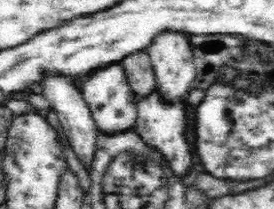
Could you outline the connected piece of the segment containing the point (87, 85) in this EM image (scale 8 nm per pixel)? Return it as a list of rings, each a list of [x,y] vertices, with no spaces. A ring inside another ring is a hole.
[[[120,64],[95,70],[95,73],[83,80],[81,86],[82,97],[92,111],[91,115],[100,136],[121,136],[129,130],[134,130],[138,118],[138,98],[124,77],[124,70]]]

